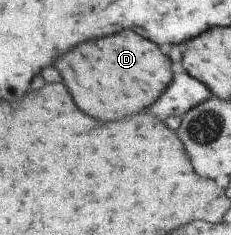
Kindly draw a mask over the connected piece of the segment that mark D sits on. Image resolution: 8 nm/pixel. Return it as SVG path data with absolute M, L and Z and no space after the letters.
M123 30L119 34L79 44L77 48L63 54L55 62L55 66L63 74L77 106L83 112L97 116L99 120L133 116L143 108L155 104L171 86L178 69L157 44L133 30Z

